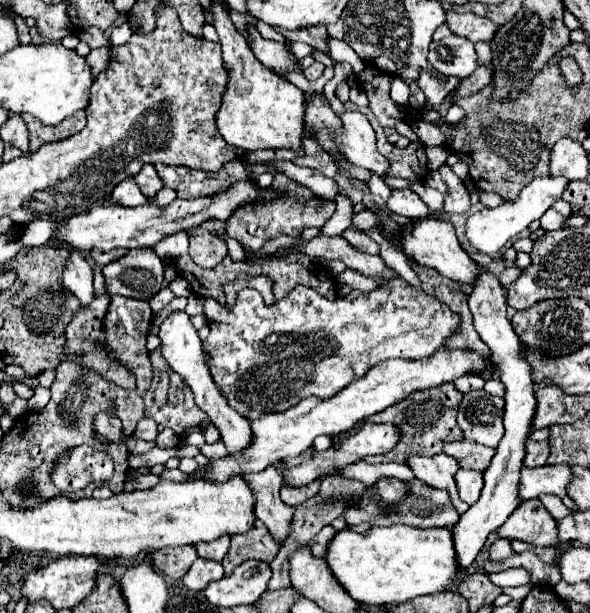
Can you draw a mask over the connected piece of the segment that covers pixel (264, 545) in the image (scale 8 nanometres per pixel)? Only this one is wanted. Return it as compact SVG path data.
M256 521L252 531L244 535L232 535L230 539L230 551L222 561L224 575L232 575L232 571L248 559L262 559L270 563L282 547L282 543L276 541L272 533L268 533L268 527L262 521Z

